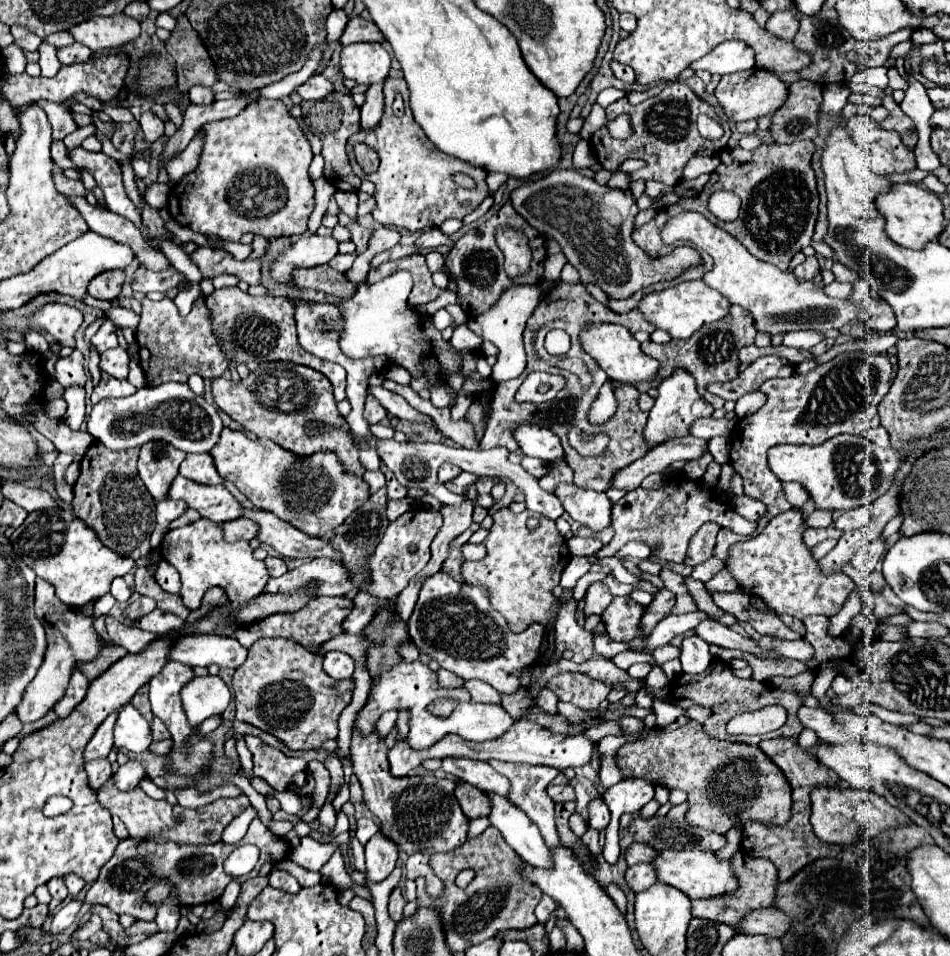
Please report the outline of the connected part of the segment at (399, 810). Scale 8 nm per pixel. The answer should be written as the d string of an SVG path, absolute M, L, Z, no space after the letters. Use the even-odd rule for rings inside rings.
M376 732L368 736L368 740L352 736L350 750L354 774L362 784L366 806L382 822L382 832L396 840L406 854L448 852L450 848L458 848L460 844L464 844L464 840L468 838L470 818L464 816L454 796L452 780L438 778L434 774L394 778L386 760L386 744L378 738Z

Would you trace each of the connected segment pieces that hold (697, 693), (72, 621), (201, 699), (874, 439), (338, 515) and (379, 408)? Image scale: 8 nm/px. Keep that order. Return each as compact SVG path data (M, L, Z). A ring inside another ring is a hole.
M716 660L712 662L712 668L708 668L708 672L704 672L704 676L694 676L688 686L686 686L686 692L678 692L678 680L670 682L670 688L672 688L672 696L674 698L692 698L696 704L702 704L702 706L710 706L714 710L714 714L706 720L704 724L704 730L712 736L712 738L720 738L720 740L730 740L732 736L726 732L726 724L736 716L736 714L742 714L742 712L752 712L752 710L760 710L764 706L772 706L772 704L778 704L778 706L784 706L786 712L788 712L788 720L786 724L776 730L776 732L770 732L768 736L770 738L776 738L776 736L798 736L802 732L802 724L798 720L798 708L802 706L802 698L792 694L792 692L780 692L780 690L774 690L770 688L768 684L764 682L756 682L756 680L740 680L732 674L732 670L728 668L728 664Z
M42 578L36 580L36 618L42 622L42 626L46 630L48 646L46 646L44 662L38 668L36 678L24 690L22 701L15 710L23 723L26 720L29 722L38 720L53 709L54 704L62 700L62 696L68 688L72 670L76 670L78 664L82 664L82 662L92 662L102 650L102 640L100 640L98 632L94 630L94 618L82 616L74 608L68 608L64 602L60 602L58 596L54 594L54 586Z
M198 676L192 680L192 684L186 684L182 692L182 704L190 724L198 726L206 718L222 714L230 704L228 692L230 690L220 676Z
M878 426L878 428L870 428L864 436L866 436L872 444L878 444L878 446L882 446L882 448L886 448L886 446L890 444L890 440L888 440L888 432L886 432L882 426Z
M224 428L220 444L210 454L220 476L234 482L256 508L276 514L310 536L324 536L370 498L368 484L360 476L346 472L334 452L296 456L268 438L250 440L242 432Z
M370 396L366 398L366 408L364 408L364 418L368 420L368 422L380 422L382 418L386 418L386 410L384 410L384 406L378 402L378 400L372 400Z

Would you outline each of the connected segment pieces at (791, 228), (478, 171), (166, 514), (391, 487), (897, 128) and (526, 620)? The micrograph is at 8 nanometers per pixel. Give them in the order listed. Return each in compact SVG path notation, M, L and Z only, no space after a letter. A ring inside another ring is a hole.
M812 140L792 142L792 144L764 144L754 152L742 150L740 146L730 148L734 158L732 166L720 166L712 172L706 188L694 196L680 200L674 208L664 210L668 218L680 212L700 212L712 224L728 230L738 242L742 242L748 252L764 262L776 264L780 270L788 270L790 258L812 242L816 218L818 218L818 190L816 176L812 170L812 154L816 146ZM716 190L732 190L742 198L740 218L736 222L720 222L708 212L708 198Z
M388 78L384 84L386 108L384 108L380 126L372 132L366 132L366 130L358 132L356 136L352 136L348 140L348 144L354 146L356 142L364 142L380 158L380 168L372 174L364 174L362 168L358 166L356 158L354 156L350 158L354 172L360 178L368 178L376 184L376 192L374 192L376 208L372 210L374 220L384 226L398 226L398 228L406 228L410 232L420 232L430 226L440 226L448 218L462 220L466 214L470 214L474 208L478 208L482 204L482 200L488 196L488 186L486 186L484 168L472 166L460 158L448 156L428 140L428 136L424 134L424 130L416 124L416 120L412 116L412 110L408 106L408 94L410 92L408 92L404 78ZM396 94L402 94L402 98L406 102L406 112L402 118L396 118L392 114L392 102L394 102ZM456 174L470 176L476 182L476 186L472 190L458 186L454 182Z
M164 500L156 504L156 528L152 532L152 544L158 546L168 532L168 526L174 518L182 516L188 510L188 504L184 500Z
M382 464L382 470L386 474L386 480L388 480L388 498L394 500L394 498L406 498L406 488L396 480L396 476L392 476L392 472L388 472L388 468L384 468Z
M890 94L884 98L884 108L888 108L888 112L890 112L888 118L880 122L880 126L882 126L884 130L894 130L894 132L898 132L900 136L910 134L910 132L916 132L916 124L900 110L900 106L892 100Z
M498 508L484 546L488 548L488 556L484 560L464 562L464 582L488 588L494 608L504 614L514 632L522 632L534 622L542 622L546 626L556 616L556 598L552 590L558 586L564 566L570 562L570 550L556 528L556 522L530 510L514 514L510 508ZM530 516L540 518L540 528L534 532L526 528L526 520Z

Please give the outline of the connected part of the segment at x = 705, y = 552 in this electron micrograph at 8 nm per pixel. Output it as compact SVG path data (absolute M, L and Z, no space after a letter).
M708 522L704 524L690 540L690 550L688 550L688 560L686 564L690 566L698 566L702 562L706 562L712 552L714 552L714 546L716 546L716 534L718 534L718 528L716 524Z

